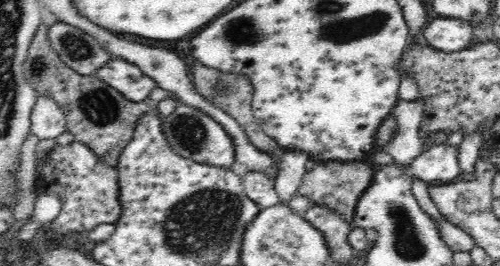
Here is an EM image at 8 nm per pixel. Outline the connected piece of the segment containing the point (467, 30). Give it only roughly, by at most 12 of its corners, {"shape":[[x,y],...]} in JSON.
{"shape":[[430,18],[422,32],[428,45],[456,53],[472,42],[466,19]]}

